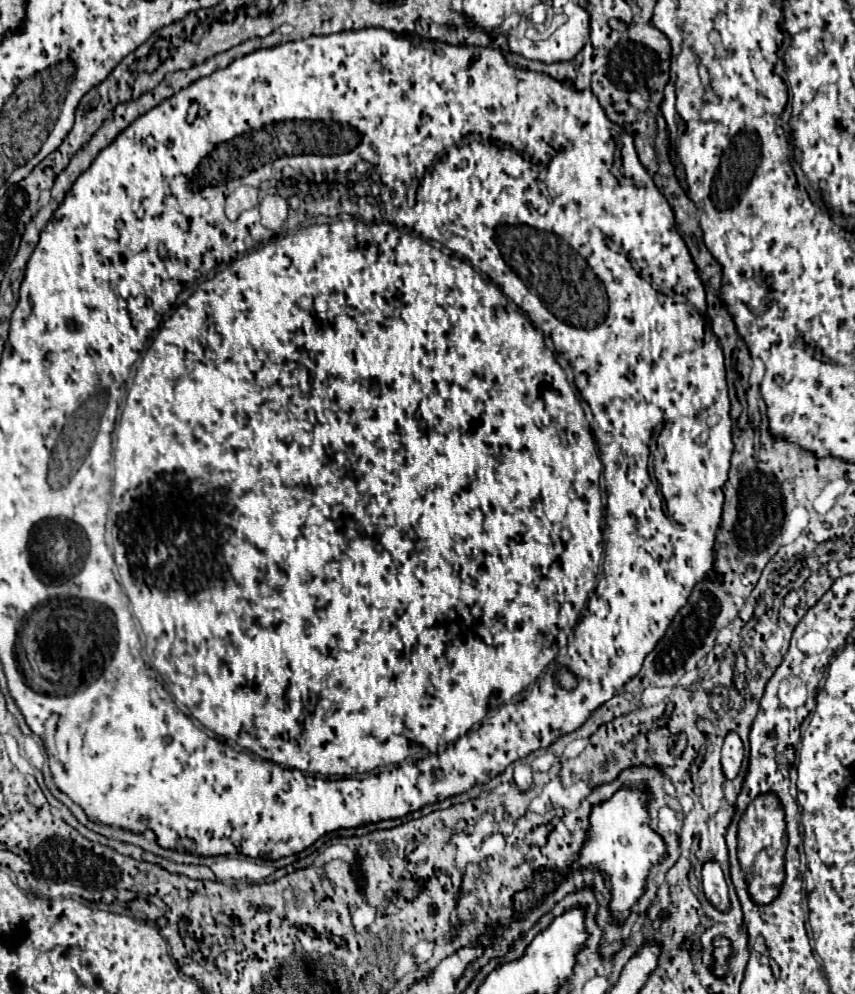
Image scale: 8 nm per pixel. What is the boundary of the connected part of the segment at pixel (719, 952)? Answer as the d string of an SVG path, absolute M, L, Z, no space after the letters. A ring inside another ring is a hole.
M720 937L714 941L714 959L716 959L716 965L712 967L716 975L724 975L726 973L726 959L730 955L730 941Z

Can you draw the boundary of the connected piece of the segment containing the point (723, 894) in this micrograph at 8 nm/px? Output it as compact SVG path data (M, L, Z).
M704 863L702 869L702 883L704 883L704 893L710 903L714 903L720 911L728 909L728 887L722 875L722 869L718 863Z

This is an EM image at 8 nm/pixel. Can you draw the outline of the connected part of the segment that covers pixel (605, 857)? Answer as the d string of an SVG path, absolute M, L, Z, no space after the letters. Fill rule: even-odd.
M622 789L614 793L614 797L602 805L592 807L588 841L580 851L580 857L574 867L598 867L608 873L610 889L612 889L612 901L610 909L616 911L618 919L624 921L628 915L628 909L640 899L646 885L646 873L650 867L664 859L664 843L662 837L656 835L648 827L648 811L646 811L648 795L640 789ZM626 837L630 843L622 845L618 839Z

